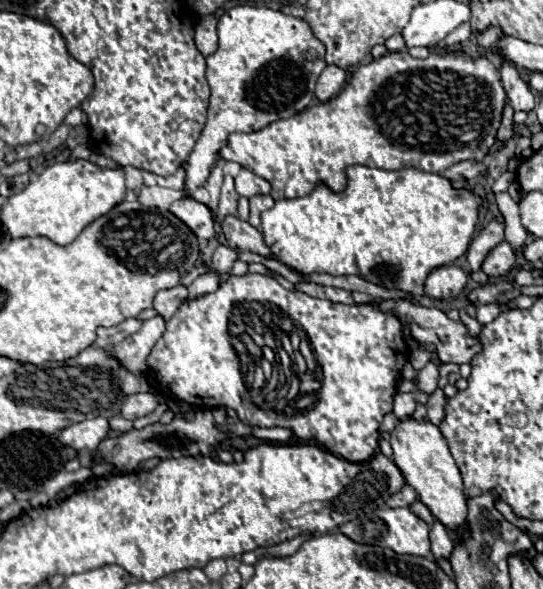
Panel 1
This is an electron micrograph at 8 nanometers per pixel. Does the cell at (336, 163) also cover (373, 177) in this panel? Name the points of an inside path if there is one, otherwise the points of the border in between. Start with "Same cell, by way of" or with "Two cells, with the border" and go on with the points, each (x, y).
Two cells, with the border (310, 193), (315, 189), (317, 182), (320, 181), (328, 184), (331, 190), (342, 192), (346, 186), (346, 169), (355, 164), (390, 171), (412, 167)

